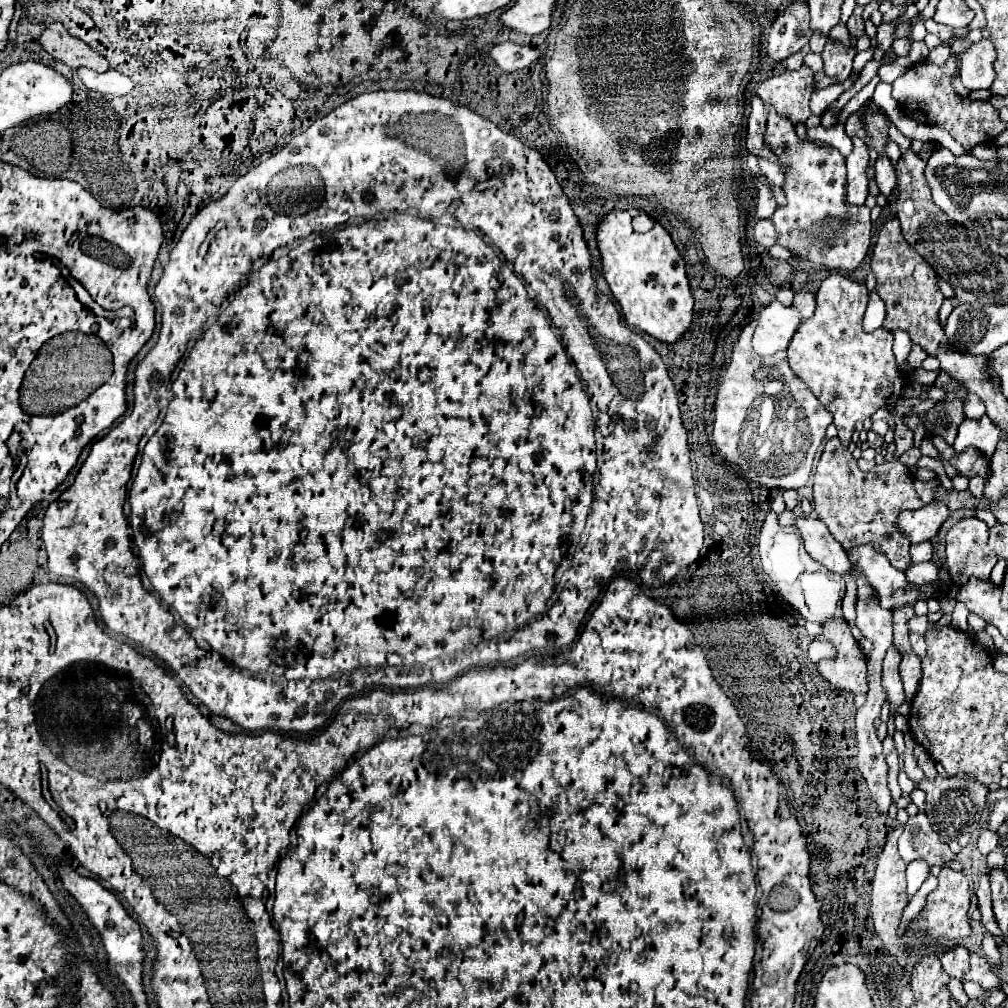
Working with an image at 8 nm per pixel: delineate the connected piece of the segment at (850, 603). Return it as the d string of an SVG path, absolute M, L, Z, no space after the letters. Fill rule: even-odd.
M851 570L851 574L843 574L847 582L847 594L843 598L843 618L855 620L855 602L857 602L857 574Z

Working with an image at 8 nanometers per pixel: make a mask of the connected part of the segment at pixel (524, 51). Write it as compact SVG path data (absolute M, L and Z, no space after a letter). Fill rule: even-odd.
M503 42L503 44L489 48L489 58L503 72L515 72L515 70L523 70L531 62L535 62L539 58L539 52L531 46L521 46L515 42Z

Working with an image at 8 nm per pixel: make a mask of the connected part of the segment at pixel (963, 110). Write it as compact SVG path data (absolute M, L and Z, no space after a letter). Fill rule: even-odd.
M949 58L943 68L935 66L931 60L917 62L893 82L893 98L901 104L903 114L915 118L917 122L945 128L965 150L971 150L975 144L983 144L999 136L1005 130L1005 124L999 120L999 112L987 102L969 100L955 94L951 86L951 76L955 74L957 74L955 58Z

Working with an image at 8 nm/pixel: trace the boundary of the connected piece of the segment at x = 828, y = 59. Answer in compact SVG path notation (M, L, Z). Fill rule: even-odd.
M827 42L821 56L823 56L823 64L825 64L823 72L841 84L851 72L855 48L847 48L841 42Z

